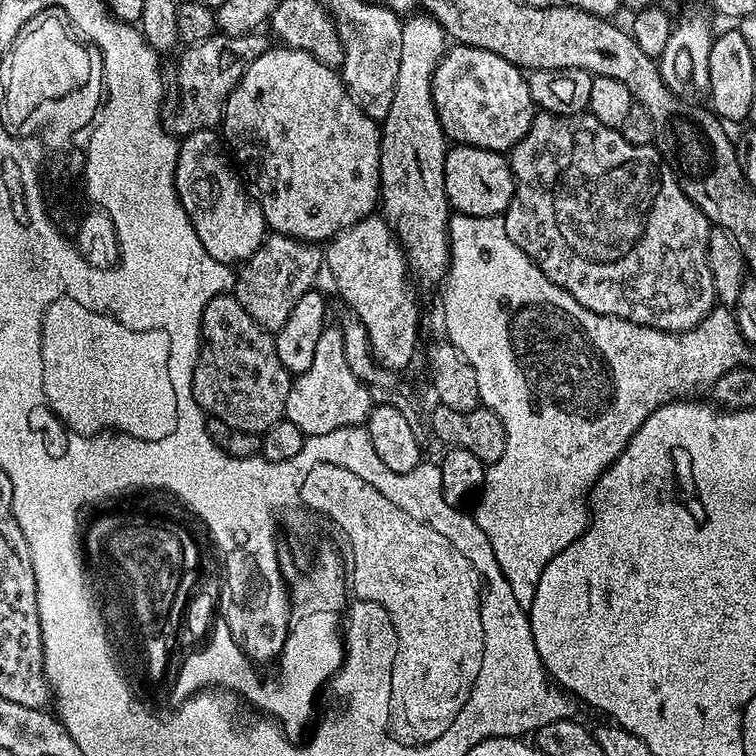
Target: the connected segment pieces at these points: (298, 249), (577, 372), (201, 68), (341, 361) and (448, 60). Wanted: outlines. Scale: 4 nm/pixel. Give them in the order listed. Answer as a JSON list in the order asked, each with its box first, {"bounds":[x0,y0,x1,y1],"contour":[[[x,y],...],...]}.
[{"bounds":[234,232,326,334],"contour":[[[272,232],[265,235],[258,250],[254,250],[254,254],[250,254],[250,258],[239,265],[234,285],[236,300],[242,306],[242,310],[246,310],[246,314],[250,314],[250,318],[254,318],[254,322],[258,322],[258,326],[262,326],[267,332],[275,334],[282,326],[286,326],[286,318],[290,318],[290,310],[294,310],[294,302],[298,302],[302,294],[313,291],[315,284],[312,283],[315,282],[320,268],[322,272],[326,264],[325,253],[321,249],[319,252],[316,248],[319,247],[315,243],[296,240],[280,232]]]},{"bounds":[442,215,750,610],"contour":[[[453,215],[448,222],[448,237],[452,243],[452,261],[448,267],[448,275],[442,281],[444,288],[444,328],[446,339],[466,358],[470,358],[470,366],[474,366],[474,374],[478,374],[478,394],[483,407],[489,408],[502,422],[506,430],[506,450],[502,450],[502,458],[498,462],[487,465],[484,473],[484,487],[478,493],[475,501],[476,512],[474,519],[476,525],[486,534],[490,546],[494,550],[494,558],[510,586],[514,590],[514,598],[518,598],[518,606],[525,610],[531,609],[534,602],[534,594],[538,590],[538,578],[542,578],[542,570],[559,552],[566,550],[570,542],[574,542],[586,529],[590,519],[589,496],[592,487],[595,486],[598,477],[608,469],[613,462],[620,457],[622,450],[628,444],[628,439],[635,434],[638,426],[650,418],[650,414],[656,408],[664,404],[671,404],[674,400],[691,397],[699,388],[707,389],[719,376],[726,374],[726,370],[734,370],[741,367],[742,362],[750,355],[750,349],[744,343],[744,338],[736,325],[735,315],[727,307],[717,306],[712,313],[698,326],[694,326],[685,332],[663,332],[650,326],[635,324],[629,320],[623,320],[617,316],[603,316],[594,310],[586,310],[566,290],[562,290],[529,256],[524,253],[506,234],[503,215],[498,216],[461,216]]]},{"bounds":[162,31,270,138],"contour":[[[263,31],[247,32],[241,36],[213,34],[209,40],[185,47],[176,64],[176,81],[171,81],[170,91],[162,105],[162,123],[167,132],[183,138],[207,128],[215,129],[224,119],[224,107],[242,74],[270,47]]]},{"bounds":[284,326,374,437],"contour":[[[325,326],[310,367],[293,379],[290,394],[286,394],[284,419],[294,422],[305,437],[354,428],[363,425],[372,413],[374,399],[371,394],[369,385],[360,381],[354,370],[350,370],[350,362],[346,362],[346,346],[339,327]]]},{"bounds":[432,43,534,154],"contour":[[[453,43],[440,57],[438,66],[434,70],[432,93],[444,135],[456,144],[469,144],[475,148],[485,148],[504,154],[521,140],[532,125],[534,105],[530,98],[525,73],[515,64],[506,62],[506,58],[490,50]]]}]

